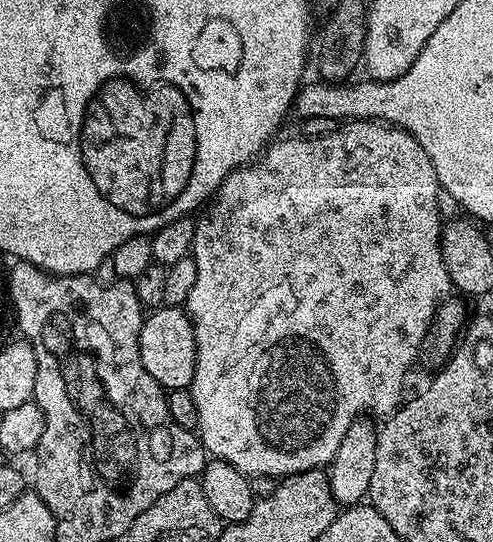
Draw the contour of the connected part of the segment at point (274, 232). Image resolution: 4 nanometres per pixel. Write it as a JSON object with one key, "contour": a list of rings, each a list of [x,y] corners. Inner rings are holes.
{"contour":[[[351,120],[334,128],[337,128],[334,132],[325,132],[310,140],[285,138],[289,140],[270,143],[257,159],[229,173],[212,197],[209,213],[198,215],[195,220],[191,253],[195,262],[195,287],[184,307],[193,323],[197,347],[195,378],[191,385],[195,410],[199,410],[196,431],[210,457],[235,466],[248,477],[284,478],[312,468],[324,469],[335,458],[335,450],[339,450],[343,434],[347,434],[353,421],[366,414],[385,418],[396,412],[406,395],[405,375],[412,370],[421,347],[424,344],[426,347],[437,307],[451,292],[441,253],[443,219],[436,197],[441,185],[437,182],[435,166],[431,166],[431,158],[427,158],[427,150],[415,142],[410,132],[384,122]]]}

